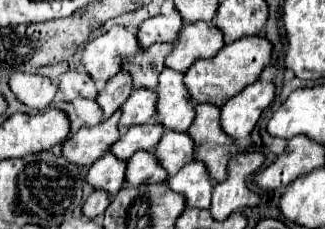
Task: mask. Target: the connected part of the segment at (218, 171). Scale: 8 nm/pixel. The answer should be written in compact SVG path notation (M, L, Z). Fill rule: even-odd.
M209 103L197 105L187 133L195 143L193 161L201 161L207 167L213 183L221 183L227 175L227 161L237 153L237 145L219 127L219 107Z

